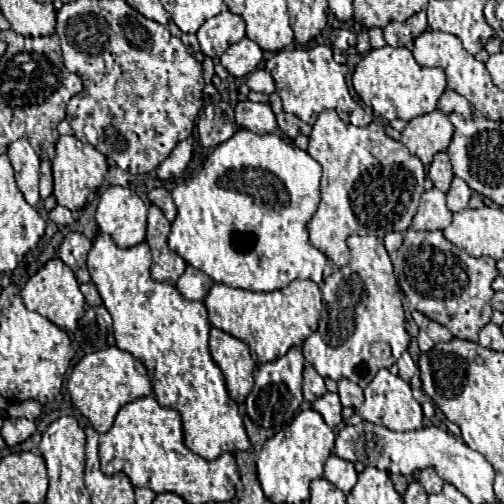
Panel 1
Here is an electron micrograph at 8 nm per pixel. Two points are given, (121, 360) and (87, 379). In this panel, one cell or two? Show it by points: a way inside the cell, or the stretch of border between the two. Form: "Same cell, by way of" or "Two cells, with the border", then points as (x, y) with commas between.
Same cell, by way of (114, 375), (92, 374)

